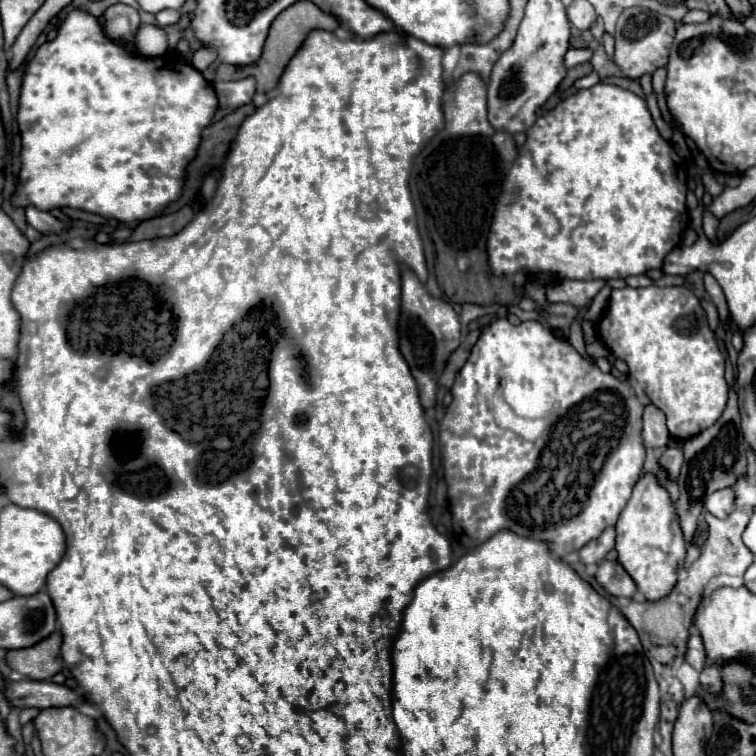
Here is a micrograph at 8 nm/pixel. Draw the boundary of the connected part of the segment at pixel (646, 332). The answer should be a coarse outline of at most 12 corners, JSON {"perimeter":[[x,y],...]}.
{"perimeter":[[612,290],[598,330],[666,414],[710,428],[726,360],[694,292]]}

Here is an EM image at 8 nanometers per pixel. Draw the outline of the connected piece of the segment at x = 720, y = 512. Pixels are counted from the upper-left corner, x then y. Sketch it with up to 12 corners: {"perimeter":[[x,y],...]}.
{"perimeter":[[732,488],[716,490],[704,506],[716,518],[734,510]]}

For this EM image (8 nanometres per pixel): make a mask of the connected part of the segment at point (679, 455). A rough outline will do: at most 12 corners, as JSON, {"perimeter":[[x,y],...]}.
{"perimeter":[[668,448],[660,464],[672,478],[678,476],[684,452]]}

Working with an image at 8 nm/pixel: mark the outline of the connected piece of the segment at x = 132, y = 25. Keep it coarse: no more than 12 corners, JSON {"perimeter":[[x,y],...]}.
{"perimeter":[[114,4],[104,12],[112,40],[134,42],[140,14]]}

